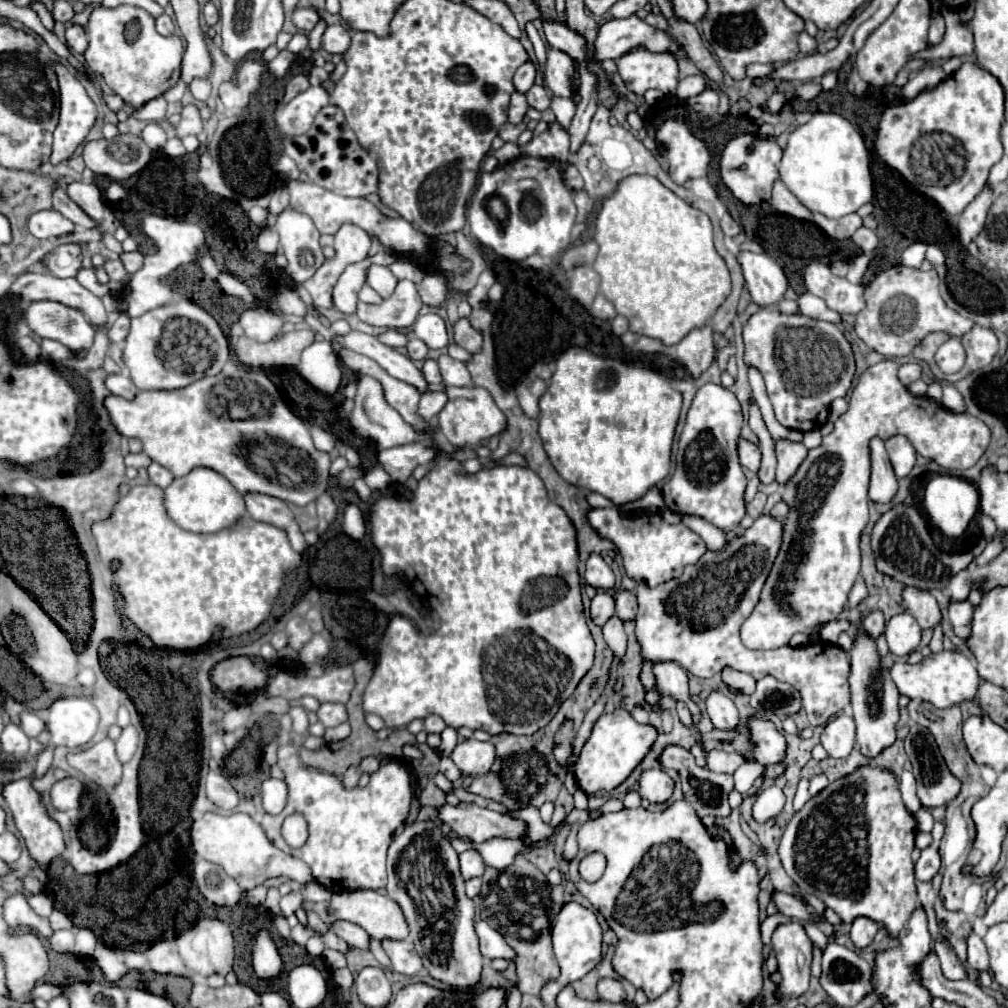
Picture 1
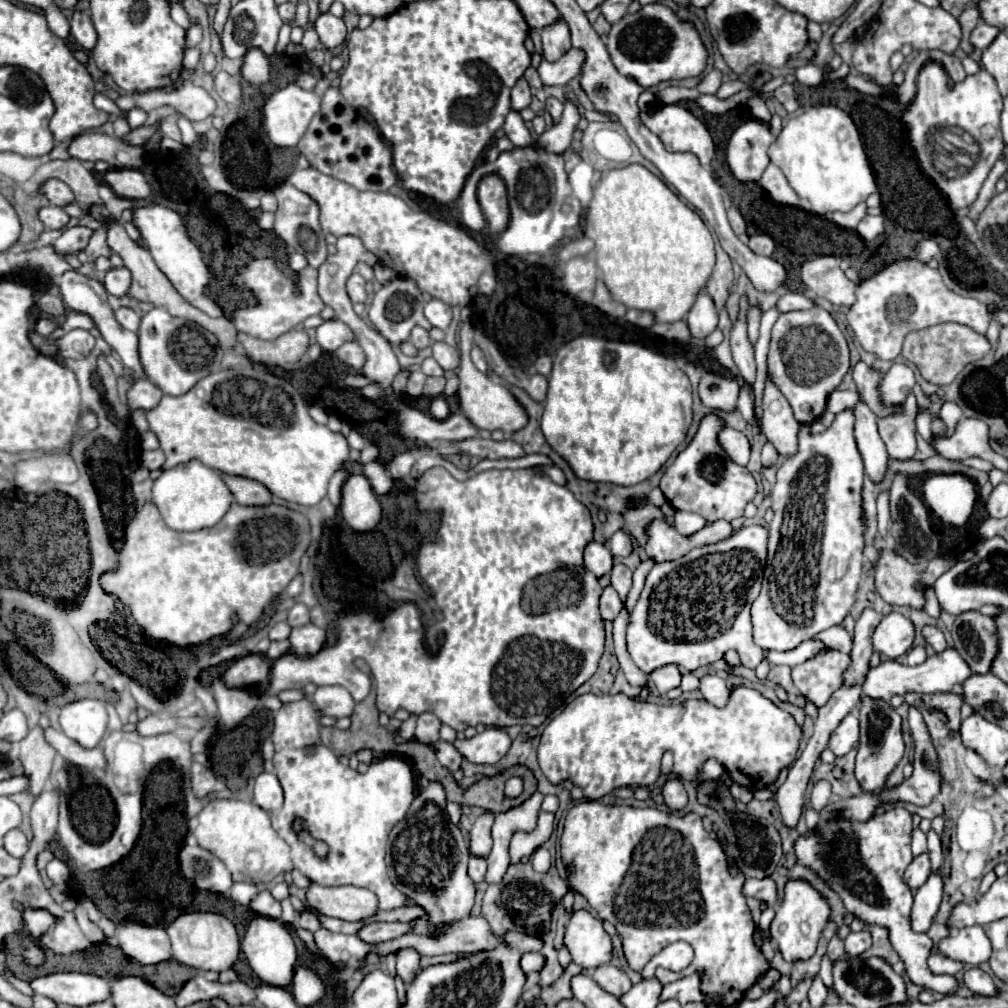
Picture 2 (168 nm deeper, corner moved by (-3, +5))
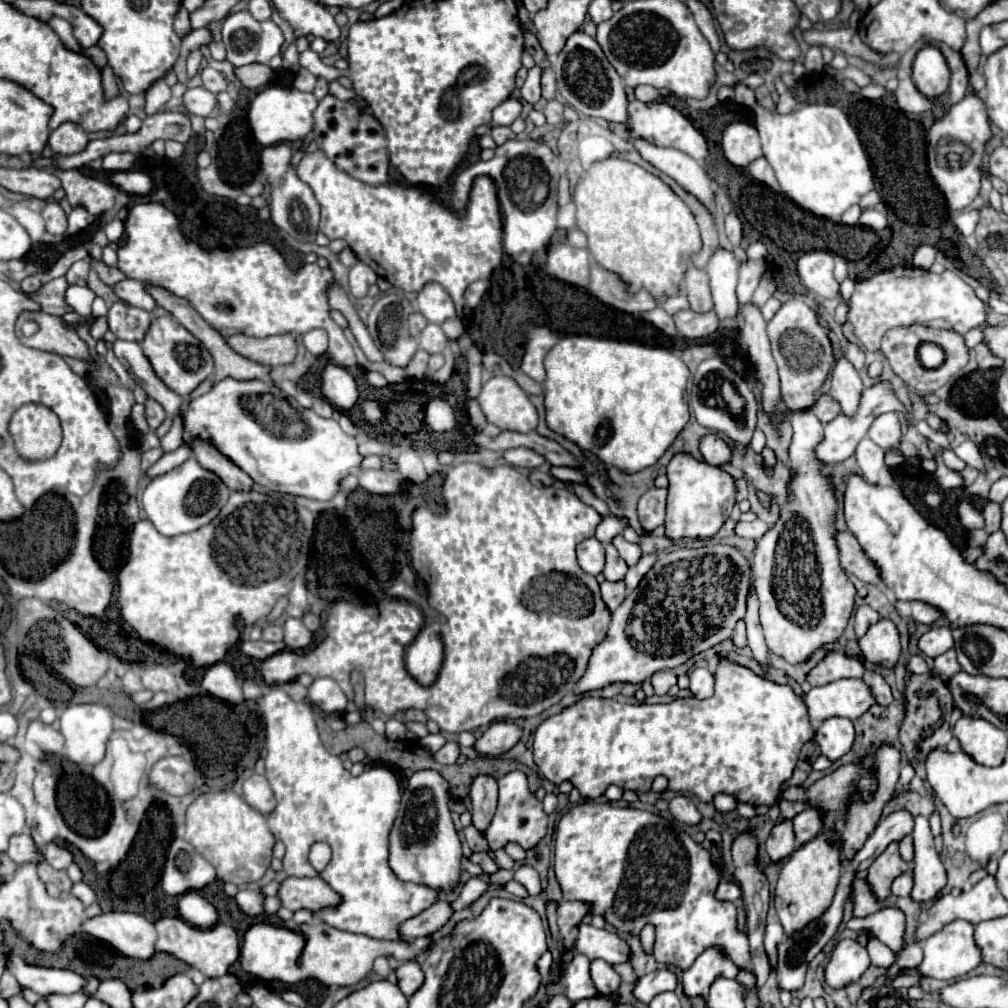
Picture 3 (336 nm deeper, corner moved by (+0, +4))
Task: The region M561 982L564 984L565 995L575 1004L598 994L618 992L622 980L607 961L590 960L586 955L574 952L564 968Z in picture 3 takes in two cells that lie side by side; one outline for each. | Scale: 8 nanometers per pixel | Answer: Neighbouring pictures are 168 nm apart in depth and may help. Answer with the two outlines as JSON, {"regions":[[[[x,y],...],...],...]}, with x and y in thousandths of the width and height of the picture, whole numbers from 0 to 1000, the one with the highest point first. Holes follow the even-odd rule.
{"regions":[[[[569,944],[565,954],[558,965],[561,987],[568,996],[576,991],[585,991],[593,987],[593,983],[585,969],[586,952],[573,944]]],[[[596,951],[586,952],[585,969],[593,986],[597,987],[613,984],[617,975],[614,967],[608,962],[608,958]]]]}

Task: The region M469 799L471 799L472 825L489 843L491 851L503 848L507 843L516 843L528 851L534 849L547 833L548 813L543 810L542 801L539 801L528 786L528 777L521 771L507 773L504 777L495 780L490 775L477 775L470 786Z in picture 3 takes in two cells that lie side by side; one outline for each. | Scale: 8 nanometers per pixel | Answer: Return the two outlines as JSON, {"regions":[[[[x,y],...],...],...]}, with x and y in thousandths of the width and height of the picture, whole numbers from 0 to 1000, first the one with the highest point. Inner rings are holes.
{"regions":[[[[517,765],[503,767],[494,773],[494,799],[480,830],[487,844],[499,841],[503,836],[512,836],[524,844],[530,842],[543,826],[544,807],[524,780],[524,771]]],[[[473,769],[466,780],[468,818],[481,826],[494,799],[494,774],[486,769]]]]}

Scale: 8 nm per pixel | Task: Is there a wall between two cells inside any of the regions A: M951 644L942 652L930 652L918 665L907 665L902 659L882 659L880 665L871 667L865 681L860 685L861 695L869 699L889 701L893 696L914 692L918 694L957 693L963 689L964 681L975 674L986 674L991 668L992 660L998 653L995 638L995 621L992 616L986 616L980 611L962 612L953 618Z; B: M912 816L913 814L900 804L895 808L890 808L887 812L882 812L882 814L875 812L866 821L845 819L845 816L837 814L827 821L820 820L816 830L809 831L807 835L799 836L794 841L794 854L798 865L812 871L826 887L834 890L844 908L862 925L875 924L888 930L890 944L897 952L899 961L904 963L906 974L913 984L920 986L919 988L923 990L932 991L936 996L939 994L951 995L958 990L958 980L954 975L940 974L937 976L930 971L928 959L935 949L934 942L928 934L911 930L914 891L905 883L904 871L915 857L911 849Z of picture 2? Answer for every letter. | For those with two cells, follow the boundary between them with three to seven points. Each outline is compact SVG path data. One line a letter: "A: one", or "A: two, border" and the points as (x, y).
A: two, border (951, 645), (962, 658), (973, 672)
B: one

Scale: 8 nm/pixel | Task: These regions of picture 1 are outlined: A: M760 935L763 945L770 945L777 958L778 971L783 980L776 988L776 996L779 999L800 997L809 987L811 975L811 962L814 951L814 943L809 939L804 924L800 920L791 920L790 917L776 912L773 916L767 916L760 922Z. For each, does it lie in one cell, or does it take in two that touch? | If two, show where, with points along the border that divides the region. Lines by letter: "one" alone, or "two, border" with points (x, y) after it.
A: two, border (792, 920), (779, 924), (772, 931), (770, 936), (771, 945)

